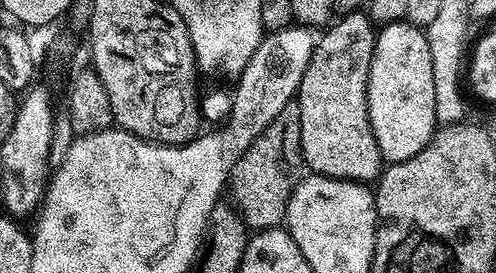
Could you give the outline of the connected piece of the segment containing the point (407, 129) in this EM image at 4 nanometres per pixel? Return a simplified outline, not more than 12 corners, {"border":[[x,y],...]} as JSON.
{"border":[[380,26],[367,111],[386,162],[439,125],[429,35]]}

